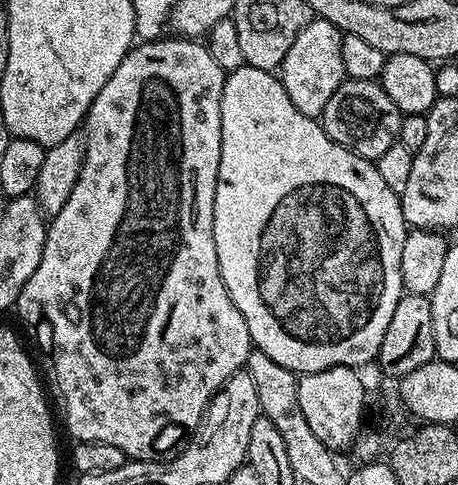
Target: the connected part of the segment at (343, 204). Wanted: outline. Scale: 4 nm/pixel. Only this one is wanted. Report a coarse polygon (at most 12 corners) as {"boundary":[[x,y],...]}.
{"boundary":[[273,71],[225,77],[214,248],[255,349],[360,368],[400,196]]}

